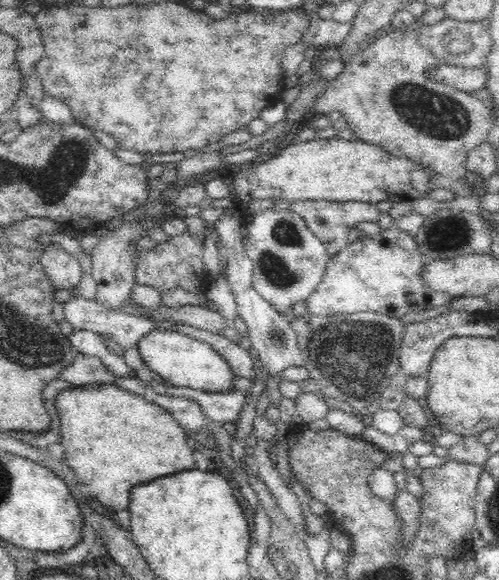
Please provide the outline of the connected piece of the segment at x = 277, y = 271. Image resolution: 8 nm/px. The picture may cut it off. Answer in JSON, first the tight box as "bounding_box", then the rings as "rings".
{"bounding_box":[243,208,327,315],"rings":[[[268,208],[250,216],[244,226],[243,246],[252,259],[252,286],[282,314],[290,315],[296,302],[306,300],[320,284],[327,264],[324,244],[309,230],[304,218],[292,210]]]}

